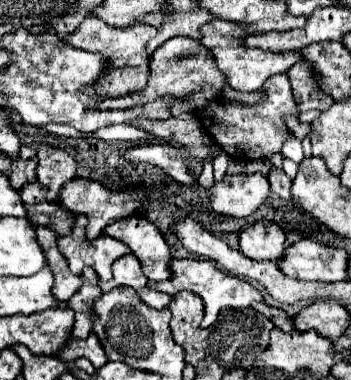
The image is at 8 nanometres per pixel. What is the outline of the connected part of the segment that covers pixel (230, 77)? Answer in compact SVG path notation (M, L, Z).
M213 20L205 24L201 32L203 32L203 38L199 42L213 52L219 70L227 76L227 84L239 92L253 92L261 88L269 76L283 74L293 64L303 62L299 52L265 52L265 50L245 46L243 42L245 42L245 36L249 36L249 32L245 32L241 24L229 24L227 20Z

